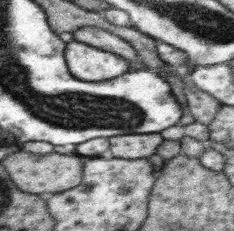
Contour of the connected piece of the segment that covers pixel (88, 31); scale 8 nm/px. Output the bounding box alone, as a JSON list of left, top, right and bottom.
[71,27,139,67]

